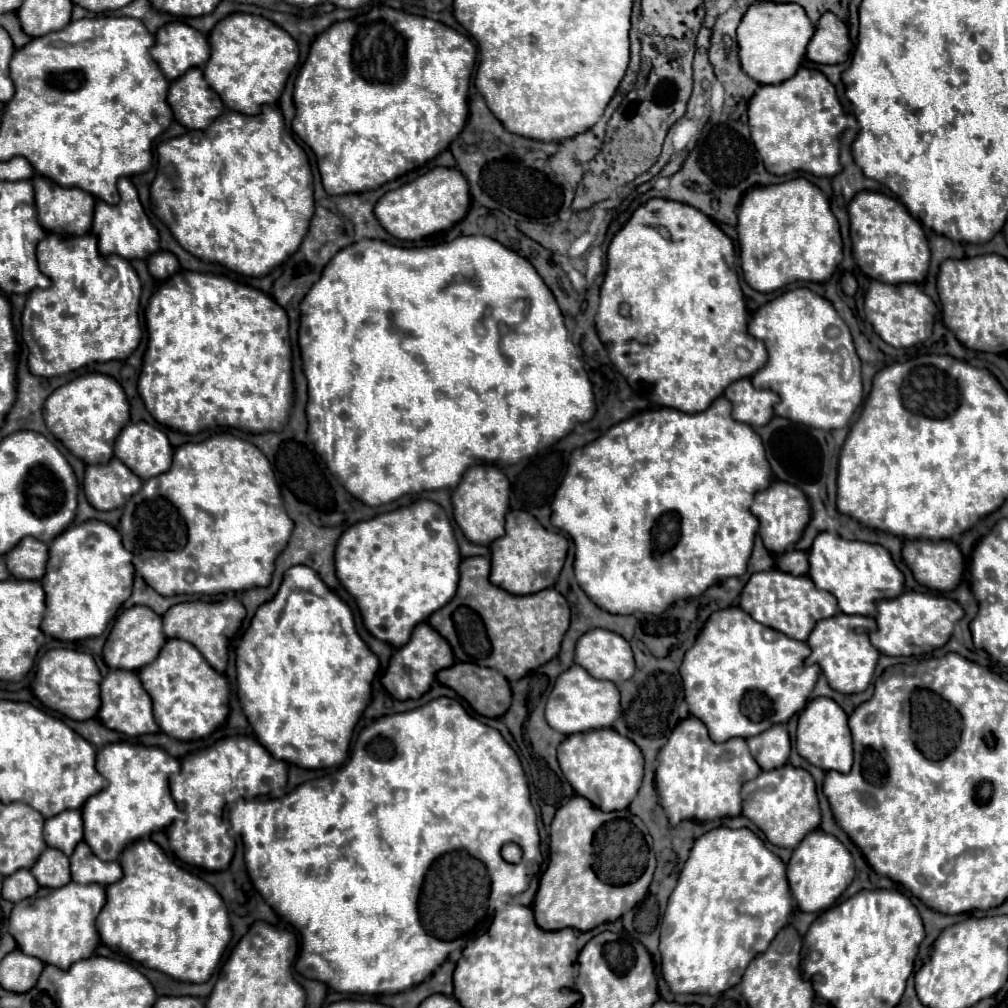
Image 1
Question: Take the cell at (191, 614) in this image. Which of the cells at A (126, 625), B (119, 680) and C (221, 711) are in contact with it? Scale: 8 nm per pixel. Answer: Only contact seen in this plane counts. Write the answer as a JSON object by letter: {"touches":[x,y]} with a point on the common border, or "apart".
{"A":{"touches":[162,628]},"B":"apart","C":{"touches":[199,653]}}

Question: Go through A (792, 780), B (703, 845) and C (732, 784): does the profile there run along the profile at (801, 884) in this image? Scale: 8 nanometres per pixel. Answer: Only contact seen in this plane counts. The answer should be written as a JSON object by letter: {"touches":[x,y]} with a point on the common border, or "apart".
{"A":{"touches":[803,838]},"B":{"touches":[789,887]},"C":"apart"}

